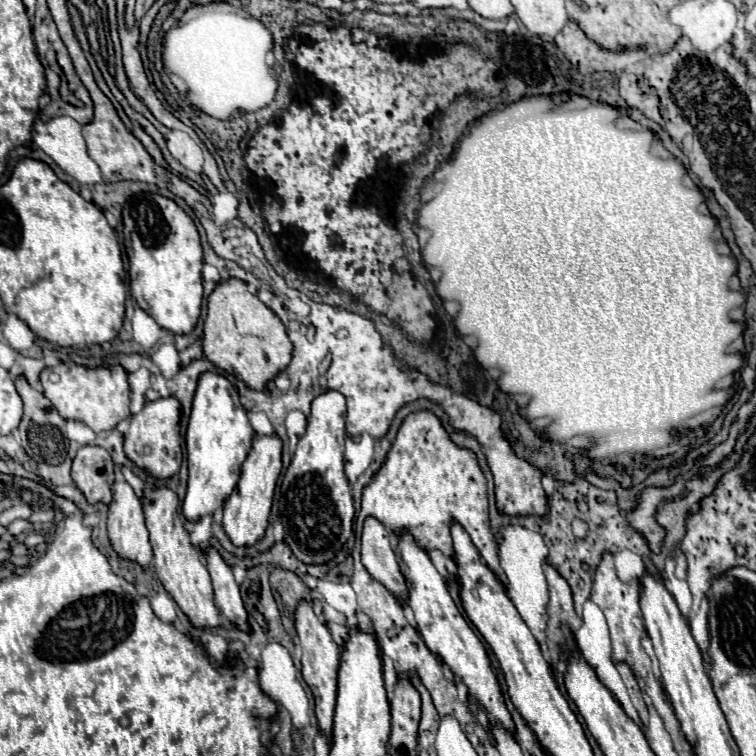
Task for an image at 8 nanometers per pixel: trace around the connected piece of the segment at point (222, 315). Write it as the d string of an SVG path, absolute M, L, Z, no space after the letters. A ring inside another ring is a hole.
M222 280L208 296L202 348L210 362L226 372L234 372L254 390L262 390L268 380L276 378L288 366L292 352L280 318L266 308L258 296L250 294L242 280Z

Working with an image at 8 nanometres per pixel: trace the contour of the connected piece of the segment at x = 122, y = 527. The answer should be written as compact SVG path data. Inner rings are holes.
M124 480L112 484L112 502L108 508L108 536L118 556L150 566L152 548L142 516L142 504L132 486Z

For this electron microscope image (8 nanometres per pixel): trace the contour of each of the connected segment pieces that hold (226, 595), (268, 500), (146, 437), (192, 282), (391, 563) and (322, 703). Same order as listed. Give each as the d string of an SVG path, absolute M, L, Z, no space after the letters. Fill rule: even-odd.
M208 546L206 550L202 550L202 554L206 560L206 568L210 572L210 578L212 578L216 608L226 620L234 622L242 630L248 630L248 622L246 622L248 614L240 598L240 588L234 580L232 568L222 560L222 556L218 554L214 546Z
M256 434L252 440L252 450L246 456L242 464L242 474L240 474L240 484L236 484L232 496L224 502L224 530L228 538L236 546L250 546L256 540L262 538L266 526L268 526L268 516L270 516L270 506L272 506L272 496L276 488L276 480L282 470L282 440L278 436L260 436Z
M160 398L146 402L146 406L132 416L130 430L124 436L126 456L144 468L148 474L166 480L174 476L182 464L182 438L180 438L180 402L176 398Z
M138 192L122 208L128 254L130 294L160 328L188 334L202 306L202 246L194 220L172 200L156 192Z
M368 516L364 520L362 564L394 596L398 596L400 600L406 600L406 584L404 584L404 576L400 574L396 556L394 556L390 532L374 516Z
M300 600L300 604L296 606L296 612L294 612L294 622L296 622L298 644L302 648L302 676L314 694L316 718L320 722L320 728L330 738L334 704L336 704L336 676L338 676L338 664L340 664L340 648L334 642L334 636L328 630L328 626L316 614L314 604L310 600Z

